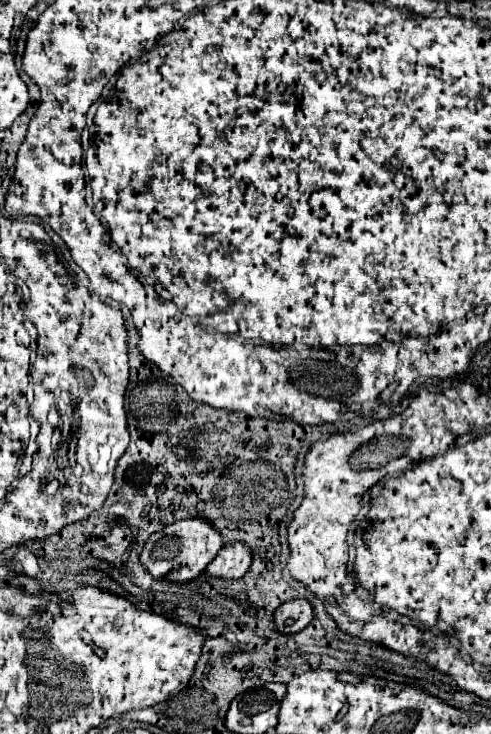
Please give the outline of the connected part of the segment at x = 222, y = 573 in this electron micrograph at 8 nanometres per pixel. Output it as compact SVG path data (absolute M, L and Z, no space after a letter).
M232 544L218 552L214 562L206 566L202 576L220 578L220 580L236 580L248 572L250 564L252 564L252 550L246 544Z

